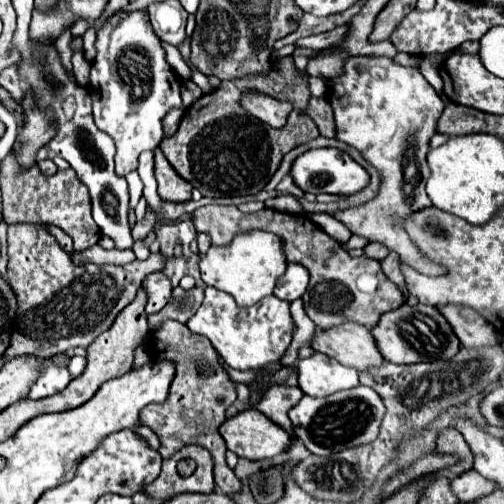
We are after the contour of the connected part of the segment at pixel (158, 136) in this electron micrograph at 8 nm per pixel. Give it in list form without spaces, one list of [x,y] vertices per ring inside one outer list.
[[[142,11],[126,13],[120,17],[118,25],[108,23],[96,39],[98,55],[92,61],[90,71],[90,97],[94,107],[94,123],[100,131],[108,133],[116,143],[116,175],[126,177],[130,171],[138,169],[138,157],[144,149],[156,149],[162,141],[162,119],[172,107],[180,107],[180,79],[172,71],[172,67],[164,61],[164,51],[160,47],[160,39],[152,31],[152,25],[146,21]]]

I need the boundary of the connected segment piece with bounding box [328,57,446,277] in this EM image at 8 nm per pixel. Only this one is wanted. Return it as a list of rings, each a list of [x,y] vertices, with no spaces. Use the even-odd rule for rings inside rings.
[[[350,57],[346,61],[346,73],[336,77],[334,81],[336,81],[336,85],[330,91],[330,97],[334,97],[334,99],[328,99],[328,101],[330,101],[332,109],[334,109],[336,139],[356,147],[364,155],[364,159],[368,163],[374,163],[374,167],[376,167],[376,171],[380,175],[380,191],[378,191],[376,199],[370,199],[364,205],[338,209],[338,211],[334,211],[330,215],[336,217],[338,221],[342,221],[354,235],[362,235],[362,237],[366,237],[370,241],[378,241],[378,243],[386,245],[390,251],[396,251],[400,255],[402,263],[410,265],[412,269],[420,271],[422,275],[432,275],[432,277],[446,275],[446,267],[440,267],[438,263],[428,261],[422,255],[422,251],[410,241],[410,235],[402,227],[402,223],[412,213],[432,205],[428,195],[426,195],[426,191],[424,191],[426,179],[430,175],[430,169],[428,169],[428,163],[426,163],[426,153],[428,153],[428,139],[436,133],[436,121],[438,121],[438,117],[440,117],[440,113],[444,109],[442,99],[438,97],[434,87],[422,77],[422,73],[416,67],[396,65],[388,57]],[[408,149],[414,149],[414,159],[418,163],[418,173],[420,173],[420,183],[414,187],[414,195],[412,197],[408,197],[404,193],[404,189],[402,189],[404,187],[404,157],[406,157]]]

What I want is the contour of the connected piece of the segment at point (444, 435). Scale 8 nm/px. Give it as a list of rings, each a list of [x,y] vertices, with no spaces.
[[[444,429],[438,439],[436,439],[436,447],[440,447],[440,453],[458,453],[458,457],[462,459],[458,465],[438,471],[436,475],[444,475],[444,477],[456,477],[468,469],[472,469],[472,453],[464,441],[464,437],[456,431],[456,429]]]

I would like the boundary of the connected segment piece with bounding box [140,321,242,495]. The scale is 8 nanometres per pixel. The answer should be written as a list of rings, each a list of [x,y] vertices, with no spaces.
[[[164,321],[156,329],[152,329],[148,353],[152,361],[166,359],[170,363],[176,363],[176,379],[172,381],[168,399],[160,405],[144,407],[144,411],[140,413],[140,423],[150,427],[160,439],[158,451],[162,459],[172,457],[184,445],[208,447],[216,463],[216,477],[214,477],[216,489],[222,491],[224,495],[240,493],[242,483],[224,461],[226,445],[218,433],[218,427],[226,421],[226,415],[224,415],[226,409],[236,401],[236,385],[224,371],[220,357],[216,355],[216,349],[208,343],[208,339],[188,331],[184,323]]]

